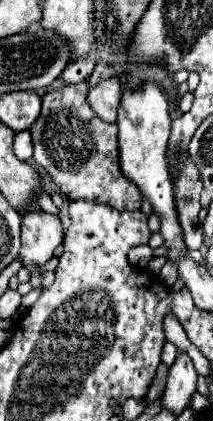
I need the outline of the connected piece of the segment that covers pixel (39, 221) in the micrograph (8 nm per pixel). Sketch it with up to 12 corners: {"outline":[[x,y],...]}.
{"outline":[[43,210],[23,216],[19,260],[41,286],[41,266],[63,242],[57,216]]}

